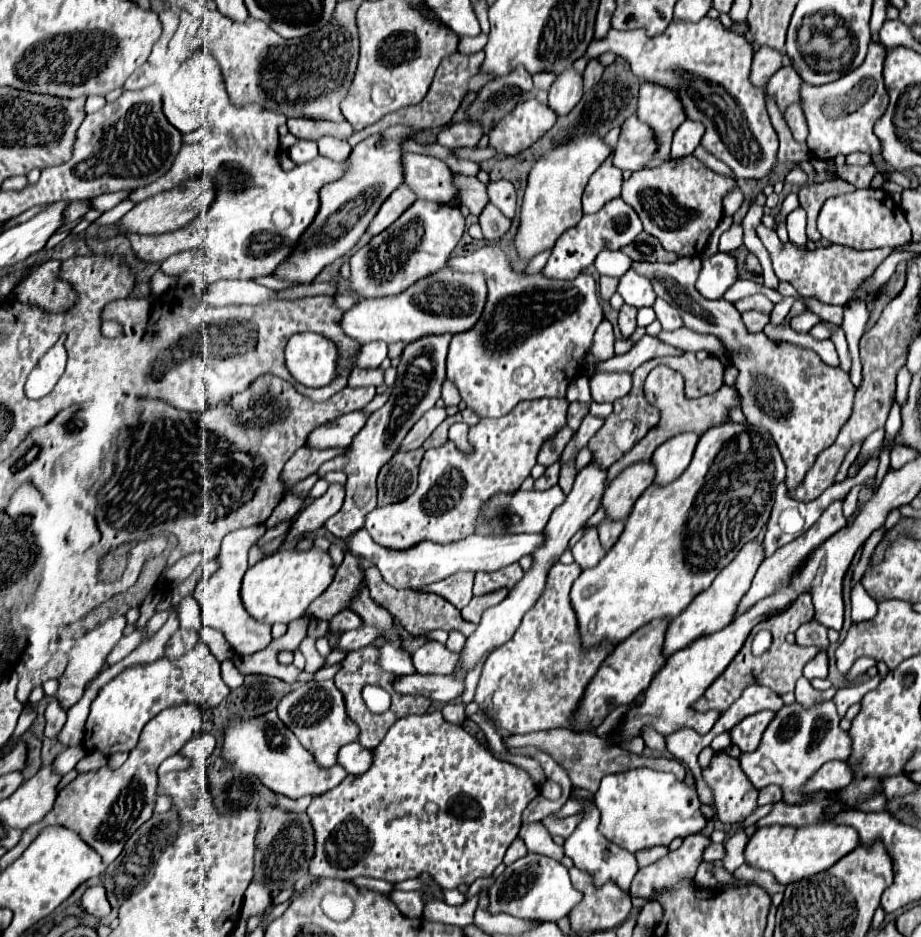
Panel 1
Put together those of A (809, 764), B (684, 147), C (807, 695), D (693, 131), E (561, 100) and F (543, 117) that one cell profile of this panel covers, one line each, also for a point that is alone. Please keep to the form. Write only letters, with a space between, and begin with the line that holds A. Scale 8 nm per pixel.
A
B D
C
E
F

